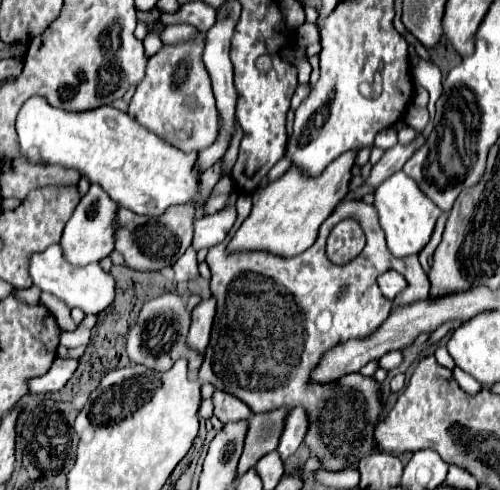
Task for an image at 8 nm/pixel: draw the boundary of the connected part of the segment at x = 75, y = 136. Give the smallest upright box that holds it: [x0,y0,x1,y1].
[18,97,208,219]

